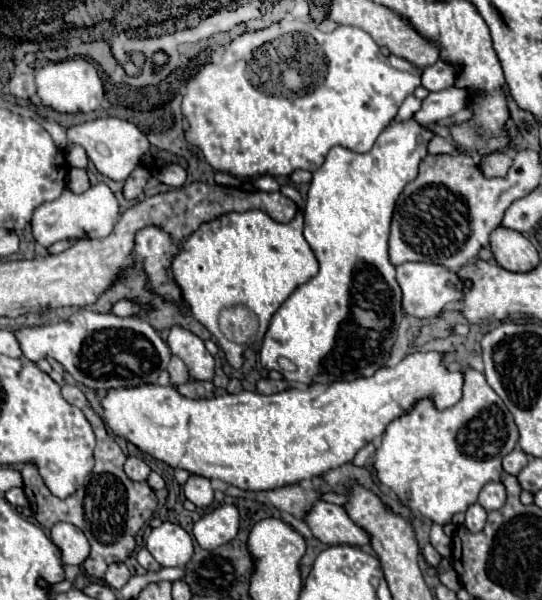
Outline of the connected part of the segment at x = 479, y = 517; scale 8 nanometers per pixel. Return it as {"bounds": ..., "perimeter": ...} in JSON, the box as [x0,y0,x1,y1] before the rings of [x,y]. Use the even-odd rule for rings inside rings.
{"bounds":[464,504,488,532],"perimeter":[[[472,504],[466,510],[466,522],[464,522],[464,526],[470,532],[480,532],[484,528],[484,524],[486,524],[486,516],[488,516],[488,512],[480,504]]]}

